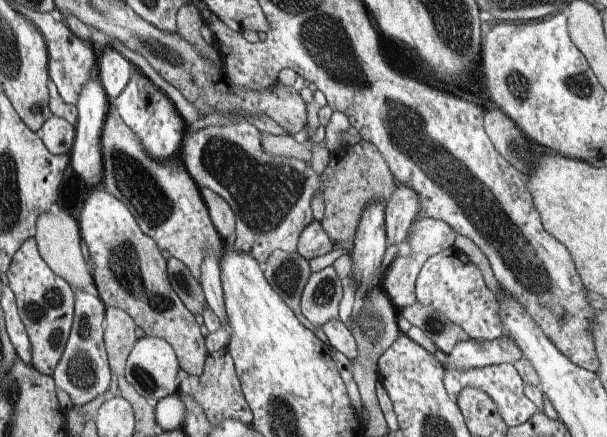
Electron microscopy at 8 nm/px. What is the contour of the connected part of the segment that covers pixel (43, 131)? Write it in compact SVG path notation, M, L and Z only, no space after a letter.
M52 116L37 133L53 154L60 155L71 152L75 138L75 126L66 119Z

